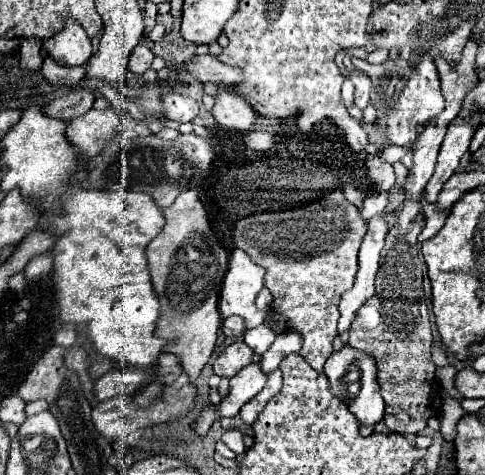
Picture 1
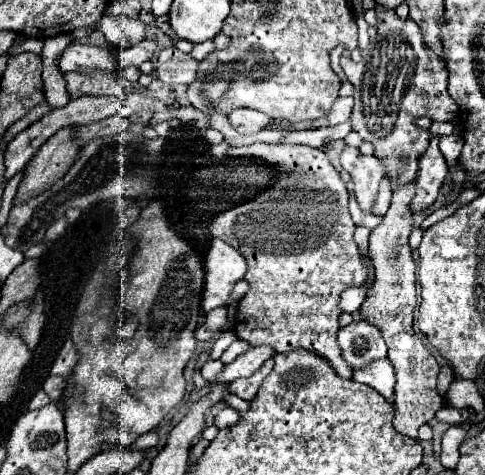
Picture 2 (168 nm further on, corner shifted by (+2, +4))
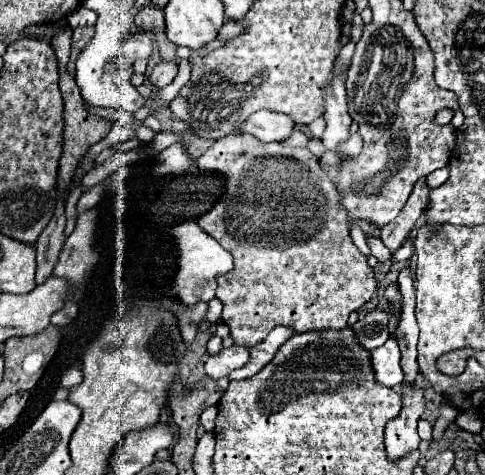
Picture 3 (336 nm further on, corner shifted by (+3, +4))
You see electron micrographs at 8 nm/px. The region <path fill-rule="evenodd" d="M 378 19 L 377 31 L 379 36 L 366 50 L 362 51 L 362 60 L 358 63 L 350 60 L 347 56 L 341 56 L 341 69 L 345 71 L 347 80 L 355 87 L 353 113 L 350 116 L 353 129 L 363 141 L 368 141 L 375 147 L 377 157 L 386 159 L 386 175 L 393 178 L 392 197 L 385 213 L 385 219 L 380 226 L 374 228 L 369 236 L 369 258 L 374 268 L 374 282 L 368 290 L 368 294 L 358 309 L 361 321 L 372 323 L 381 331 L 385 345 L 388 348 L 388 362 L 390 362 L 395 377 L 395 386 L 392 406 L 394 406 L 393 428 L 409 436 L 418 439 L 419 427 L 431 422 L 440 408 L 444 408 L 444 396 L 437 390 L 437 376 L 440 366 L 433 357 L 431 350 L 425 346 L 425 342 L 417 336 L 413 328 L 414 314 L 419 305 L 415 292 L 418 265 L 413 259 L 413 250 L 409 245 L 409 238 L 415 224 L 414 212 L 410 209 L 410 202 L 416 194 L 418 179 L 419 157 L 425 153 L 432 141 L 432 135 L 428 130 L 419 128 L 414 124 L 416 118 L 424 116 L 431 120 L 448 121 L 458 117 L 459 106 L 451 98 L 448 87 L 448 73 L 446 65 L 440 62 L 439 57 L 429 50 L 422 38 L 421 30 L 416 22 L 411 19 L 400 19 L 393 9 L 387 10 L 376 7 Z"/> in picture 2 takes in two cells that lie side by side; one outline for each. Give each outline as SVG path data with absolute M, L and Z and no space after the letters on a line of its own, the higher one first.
M376 7L378 19L377 31L379 36L366 50L362 51L362 60L358 63L347 56L341 56L341 69L345 71L347 80L355 87L353 113L350 116L353 129L363 141L368 141L375 147L377 157L386 159L386 175L393 178L392 189L414 180L418 173L419 157L425 153L432 141L428 130L414 124L416 118L424 116L431 120L448 121L458 117L459 106L451 98L448 87L448 73L446 65L440 62L439 57L429 50L422 38L421 30L411 19L400 19L393 9L387 10Z
M418 175L414 180L400 184L392 189L392 197L385 213L385 219L380 226L374 228L369 236L369 258L374 268L374 282L368 290L368 294L358 309L361 314L361 321L372 323L381 331L381 337L384 338L385 345L388 348L388 362L390 362L395 377L395 386L392 406L394 406L394 418L392 421L393 428L399 432L409 436L409 438L418 439L419 427L431 422L435 418L435 414L440 408L444 408L444 396L441 396L437 390L437 376L440 366L433 357L431 350L425 346L425 342L417 336L413 328L414 314L417 313L419 305L417 294L415 292L415 282L417 280L418 265L413 259L413 250L409 245L409 238L413 232L413 224L415 224L414 212L410 209L410 202L416 194L416 183Z

